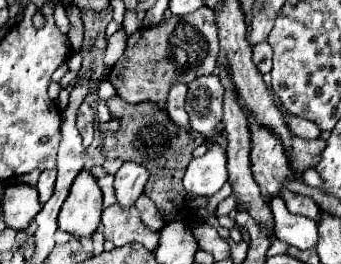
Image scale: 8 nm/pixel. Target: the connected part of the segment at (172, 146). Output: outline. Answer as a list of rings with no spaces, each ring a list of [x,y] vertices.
[[[119,96],[107,100],[109,112],[115,120],[123,122],[117,132],[107,132],[103,138],[101,152],[105,158],[113,160],[119,158],[123,162],[137,162],[145,164],[149,170],[149,182],[147,182],[147,196],[155,202],[155,206],[161,210],[167,222],[185,222],[191,224],[195,222],[195,208],[193,202],[197,196],[191,196],[183,188],[183,174],[193,158],[193,150],[205,142],[205,138],[199,132],[193,132],[191,128],[177,128],[173,120],[163,112],[155,102],[139,102],[139,104],[129,104],[121,100]]]

